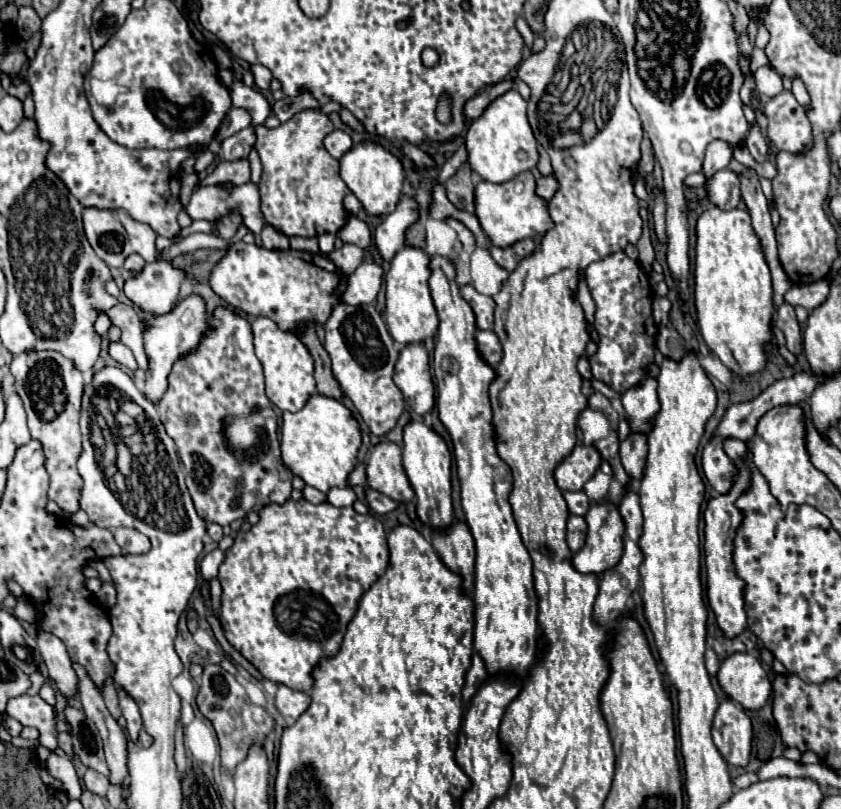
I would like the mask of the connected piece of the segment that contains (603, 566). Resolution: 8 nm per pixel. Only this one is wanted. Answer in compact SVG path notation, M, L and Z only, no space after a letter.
M594 501L588 513L585 516L587 522L587 538L586 545L582 547L582 551L574 553L574 567L580 573L594 573L600 575L604 571L608 571L610 567L614 567L618 563L618 559L624 553L624 519L618 511L618 505L614 503L606 503L606 501Z

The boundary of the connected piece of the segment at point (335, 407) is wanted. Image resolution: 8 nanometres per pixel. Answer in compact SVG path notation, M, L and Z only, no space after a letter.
M312 395L304 409L282 415L282 461L306 485L320 491L332 487L346 487L348 475L356 467L356 453L360 447L360 427L348 407L332 397Z

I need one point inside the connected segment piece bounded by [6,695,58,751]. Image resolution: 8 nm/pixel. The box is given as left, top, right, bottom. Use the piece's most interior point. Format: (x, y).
(34, 712)

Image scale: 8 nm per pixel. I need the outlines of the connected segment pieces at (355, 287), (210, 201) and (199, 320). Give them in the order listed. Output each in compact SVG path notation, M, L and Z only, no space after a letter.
M370 255L362 261L362 265L352 273L344 275L346 291L342 301L348 305L366 305L372 303L380 291L382 283L382 265L376 263Z
M256 183L238 185L232 191L224 191L218 185L198 187L194 189L186 213L190 219L206 219L216 221L228 211L240 211L244 217L244 225L254 233L255 244L262 247L260 231L266 227L266 219L260 211L260 193Z
M188 295L168 315L152 319L152 329L148 329L144 333L144 349L146 349L146 357L148 357L144 395L146 395L148 401L152 401L156 405L156 397L166 393L166 389L168 389L168 373L170 373L174 361L182 353L192 351L200 343L206 329L208 329L206 307L204 307L204 301L198 295Z

